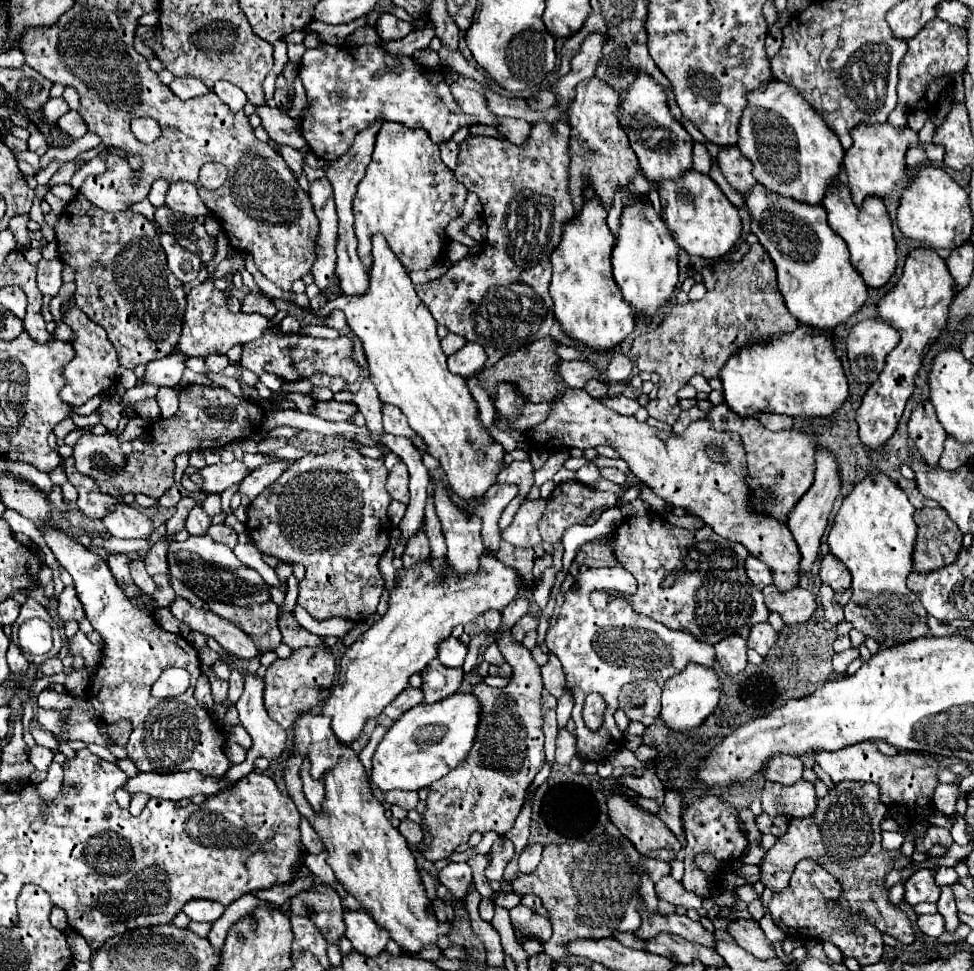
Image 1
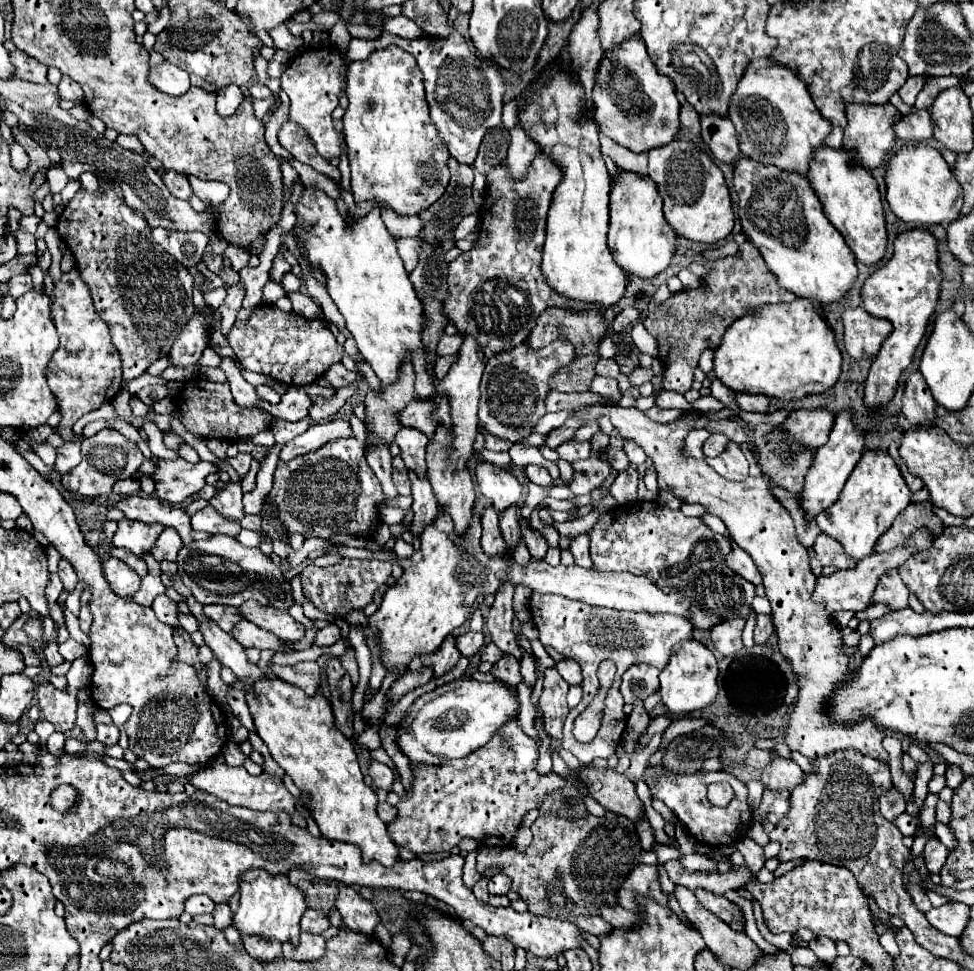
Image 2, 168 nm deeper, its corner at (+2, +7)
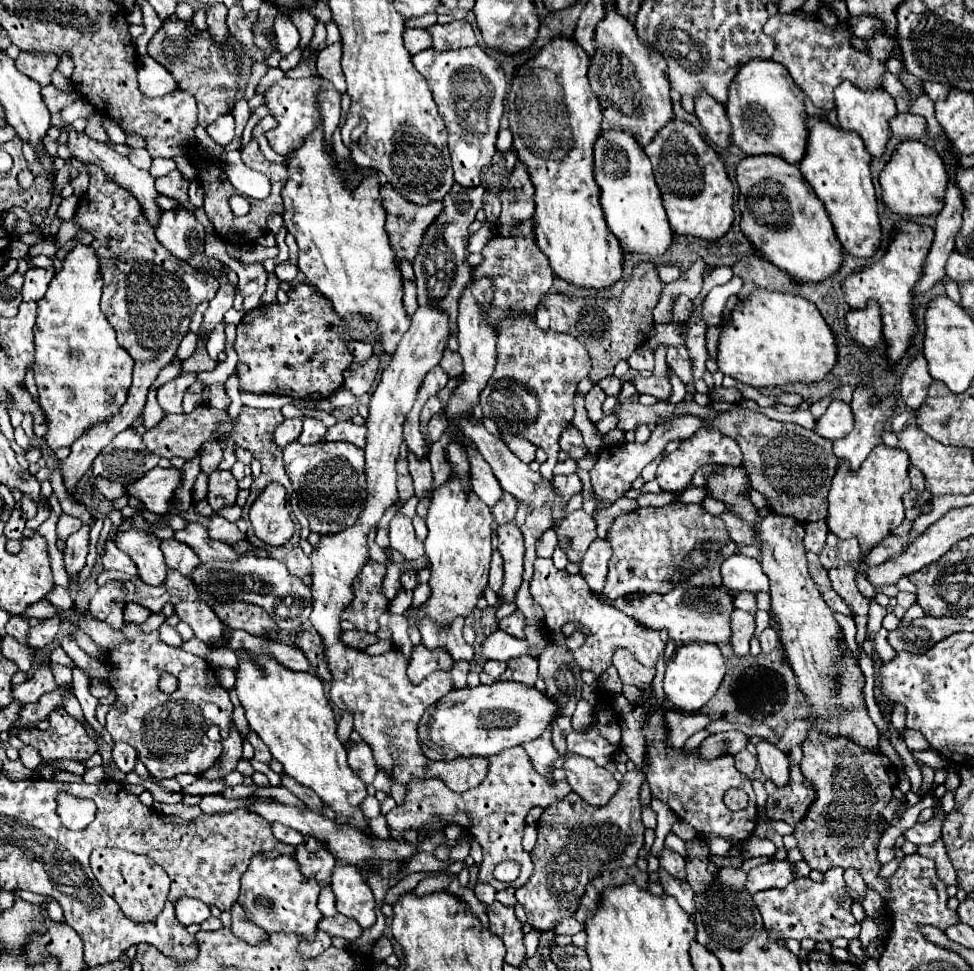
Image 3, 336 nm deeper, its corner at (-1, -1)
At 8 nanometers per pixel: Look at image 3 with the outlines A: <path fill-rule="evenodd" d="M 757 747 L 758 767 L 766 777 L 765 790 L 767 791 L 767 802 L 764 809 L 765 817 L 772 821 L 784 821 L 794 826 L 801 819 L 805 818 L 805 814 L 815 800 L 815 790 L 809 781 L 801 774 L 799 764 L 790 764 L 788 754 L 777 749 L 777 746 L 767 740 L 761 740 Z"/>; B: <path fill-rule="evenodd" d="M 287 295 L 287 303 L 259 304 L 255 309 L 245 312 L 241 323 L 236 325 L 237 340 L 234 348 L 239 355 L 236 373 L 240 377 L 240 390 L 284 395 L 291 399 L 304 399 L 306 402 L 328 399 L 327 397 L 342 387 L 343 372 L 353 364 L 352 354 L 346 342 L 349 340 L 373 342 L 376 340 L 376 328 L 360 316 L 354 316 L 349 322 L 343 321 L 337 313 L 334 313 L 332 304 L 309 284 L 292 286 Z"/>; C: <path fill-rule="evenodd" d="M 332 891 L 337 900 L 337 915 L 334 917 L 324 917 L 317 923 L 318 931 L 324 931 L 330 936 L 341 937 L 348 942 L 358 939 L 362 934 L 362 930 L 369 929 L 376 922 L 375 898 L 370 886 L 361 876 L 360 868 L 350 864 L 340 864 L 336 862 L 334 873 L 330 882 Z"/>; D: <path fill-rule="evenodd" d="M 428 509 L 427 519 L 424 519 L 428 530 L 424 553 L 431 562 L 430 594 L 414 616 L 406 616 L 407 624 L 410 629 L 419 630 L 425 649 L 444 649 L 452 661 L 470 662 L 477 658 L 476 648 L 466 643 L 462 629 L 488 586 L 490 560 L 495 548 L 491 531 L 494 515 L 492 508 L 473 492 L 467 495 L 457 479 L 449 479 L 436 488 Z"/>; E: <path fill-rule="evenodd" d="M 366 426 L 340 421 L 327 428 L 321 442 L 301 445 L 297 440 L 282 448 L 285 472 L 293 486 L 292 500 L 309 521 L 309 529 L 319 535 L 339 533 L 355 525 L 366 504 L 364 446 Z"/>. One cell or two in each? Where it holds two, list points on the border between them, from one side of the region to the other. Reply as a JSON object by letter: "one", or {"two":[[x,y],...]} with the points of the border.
{"A":{"two":[[790,764],[790,779],[785,784],[778,786],[771,780],[767,780]]},"B":"one","C":{"two":[[338,912],[352,918],[361,930]]},"D":{"two":[[467,619],[458,617],[445,627],[440,627],[428,618],[425,618],[418,628]]},"E":{"two":[[321,442],[345,440],[363,448]]}}

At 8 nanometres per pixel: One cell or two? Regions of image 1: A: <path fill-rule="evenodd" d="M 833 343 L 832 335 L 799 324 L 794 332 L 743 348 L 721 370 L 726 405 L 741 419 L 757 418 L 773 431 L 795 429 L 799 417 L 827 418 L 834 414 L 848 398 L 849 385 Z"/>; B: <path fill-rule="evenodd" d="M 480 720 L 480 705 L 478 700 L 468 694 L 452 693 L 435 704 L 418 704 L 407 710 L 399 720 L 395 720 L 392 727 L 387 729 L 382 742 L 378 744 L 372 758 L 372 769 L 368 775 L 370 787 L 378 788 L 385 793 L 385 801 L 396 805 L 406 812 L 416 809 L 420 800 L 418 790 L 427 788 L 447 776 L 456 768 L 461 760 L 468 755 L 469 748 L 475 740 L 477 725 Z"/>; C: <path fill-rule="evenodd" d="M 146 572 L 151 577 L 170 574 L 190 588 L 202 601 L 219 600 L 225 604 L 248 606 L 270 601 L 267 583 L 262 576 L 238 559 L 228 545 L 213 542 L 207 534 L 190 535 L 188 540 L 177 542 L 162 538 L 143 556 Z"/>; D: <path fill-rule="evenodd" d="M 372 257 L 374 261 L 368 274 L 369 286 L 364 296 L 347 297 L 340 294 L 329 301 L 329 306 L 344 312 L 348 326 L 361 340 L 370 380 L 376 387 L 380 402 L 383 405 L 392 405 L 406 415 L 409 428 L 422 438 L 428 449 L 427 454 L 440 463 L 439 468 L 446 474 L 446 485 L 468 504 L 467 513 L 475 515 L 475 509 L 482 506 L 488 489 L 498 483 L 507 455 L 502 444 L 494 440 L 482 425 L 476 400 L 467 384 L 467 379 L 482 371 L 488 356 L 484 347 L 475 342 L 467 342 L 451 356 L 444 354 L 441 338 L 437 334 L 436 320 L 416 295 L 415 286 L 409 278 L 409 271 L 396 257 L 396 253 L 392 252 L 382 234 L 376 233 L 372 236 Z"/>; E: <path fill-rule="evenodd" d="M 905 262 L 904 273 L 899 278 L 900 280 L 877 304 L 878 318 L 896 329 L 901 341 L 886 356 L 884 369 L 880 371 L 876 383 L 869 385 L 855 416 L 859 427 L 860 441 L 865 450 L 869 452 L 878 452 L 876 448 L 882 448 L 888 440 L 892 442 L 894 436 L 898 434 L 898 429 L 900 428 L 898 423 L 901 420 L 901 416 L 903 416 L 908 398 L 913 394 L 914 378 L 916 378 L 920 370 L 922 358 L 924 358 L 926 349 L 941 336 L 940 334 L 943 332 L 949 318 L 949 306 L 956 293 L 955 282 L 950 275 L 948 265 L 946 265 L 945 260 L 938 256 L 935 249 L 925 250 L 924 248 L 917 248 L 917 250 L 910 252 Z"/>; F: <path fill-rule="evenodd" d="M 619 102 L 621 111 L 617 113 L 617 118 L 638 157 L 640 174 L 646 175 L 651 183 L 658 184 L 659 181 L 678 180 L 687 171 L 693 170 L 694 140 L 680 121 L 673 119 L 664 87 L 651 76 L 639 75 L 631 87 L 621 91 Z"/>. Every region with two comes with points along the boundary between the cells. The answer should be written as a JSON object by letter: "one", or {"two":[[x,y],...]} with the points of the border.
{"A":{"two":[[755,417],[758,414],[772,412],[774,414],[790,415],[794,419]]},"B":{"two":[[417,791],[389,790],[384,792]]},"C":{"two":[[169,540],[166,547],[166,560],[169,572]]},"D":{"two":[[447,356],[447,367],[453,373],[462,375],[466,379]]},"E":"one","F":"one"}

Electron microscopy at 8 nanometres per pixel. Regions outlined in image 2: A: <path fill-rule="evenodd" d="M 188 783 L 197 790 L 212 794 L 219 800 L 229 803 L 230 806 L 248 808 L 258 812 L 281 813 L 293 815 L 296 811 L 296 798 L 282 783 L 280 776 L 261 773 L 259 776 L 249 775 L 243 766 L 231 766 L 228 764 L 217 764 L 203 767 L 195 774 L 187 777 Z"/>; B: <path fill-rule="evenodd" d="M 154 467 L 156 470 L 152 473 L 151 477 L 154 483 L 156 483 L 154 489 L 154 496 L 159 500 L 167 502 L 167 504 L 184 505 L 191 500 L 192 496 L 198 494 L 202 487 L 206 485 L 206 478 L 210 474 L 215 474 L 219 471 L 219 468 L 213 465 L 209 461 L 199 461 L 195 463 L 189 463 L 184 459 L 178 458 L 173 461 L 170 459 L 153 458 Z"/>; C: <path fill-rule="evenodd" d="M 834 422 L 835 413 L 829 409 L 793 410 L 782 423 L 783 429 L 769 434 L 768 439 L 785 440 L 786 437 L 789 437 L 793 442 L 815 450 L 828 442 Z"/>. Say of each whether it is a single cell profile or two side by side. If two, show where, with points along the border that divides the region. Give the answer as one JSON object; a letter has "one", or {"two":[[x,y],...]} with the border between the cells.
{"A":"one","B":"one","C":"one"}

